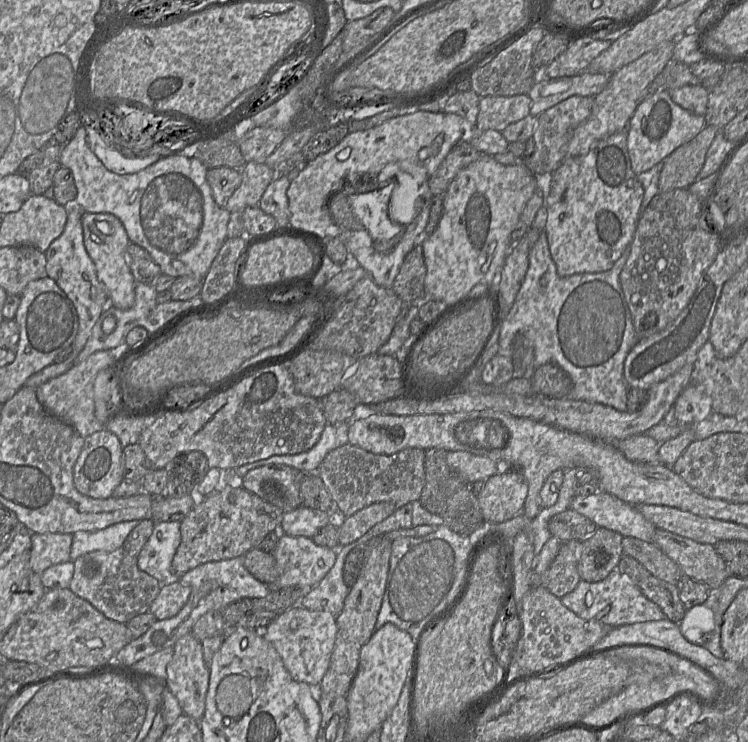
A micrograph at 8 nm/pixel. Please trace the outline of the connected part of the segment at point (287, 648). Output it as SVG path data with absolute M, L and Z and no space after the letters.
M295 605L280 614L261 634L275 648L295 680L308 685L319 685L330 663L336 632L336 618L329 612L312 611Z

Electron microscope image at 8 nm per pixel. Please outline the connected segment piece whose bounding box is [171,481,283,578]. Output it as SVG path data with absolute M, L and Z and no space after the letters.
M227 481L214 493L199 497L191 511L180 521L181 543L173 557L171 572L179 578L201 564L244 556L268 533L279 531L282 515L282 510L245 490L238 481Z

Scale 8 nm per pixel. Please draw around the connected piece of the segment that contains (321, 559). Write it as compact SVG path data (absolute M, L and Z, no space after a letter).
M279 534L273 552L278 578L270 588L315 587L333 567L336 550L316 545L311 538Z

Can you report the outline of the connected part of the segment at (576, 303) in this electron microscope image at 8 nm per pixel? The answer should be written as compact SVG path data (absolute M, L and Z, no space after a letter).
M544 231L541 232L529 253L528 269L521 288L499 329L499 353L511 358L515 377L530 379L536 368L555 362L572 380L573 388L569 399L596 402L619 411L626 411L629 388L624 380L624 362L639 340L620 283L620 273L629 255L630 246L610 270L561 277L550 255L547 236Z

